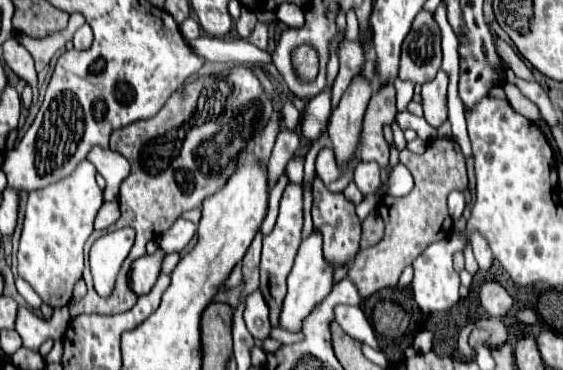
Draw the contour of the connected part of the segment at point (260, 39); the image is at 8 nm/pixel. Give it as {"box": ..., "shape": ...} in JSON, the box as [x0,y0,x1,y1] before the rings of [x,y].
{"box":[246,24,268,50],"shape":[[[256,24],[256,28],[252,30],[252,34],[246,38],[246,42],[258,46],[260,50],[266,50],[268,46],[268,24]]]}

